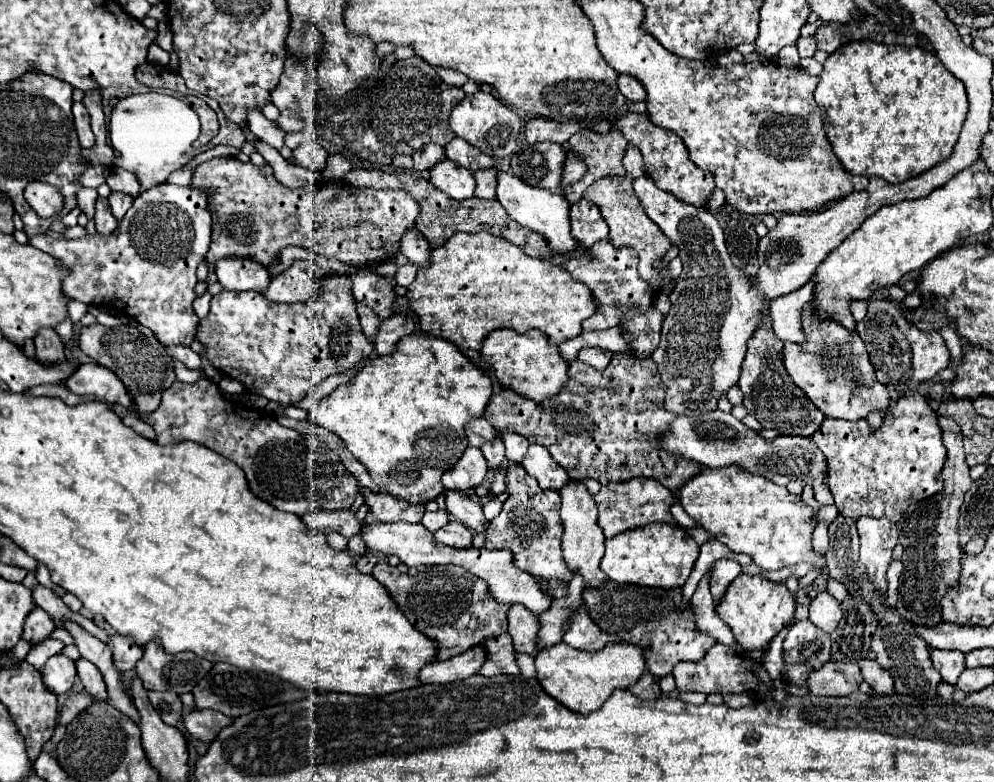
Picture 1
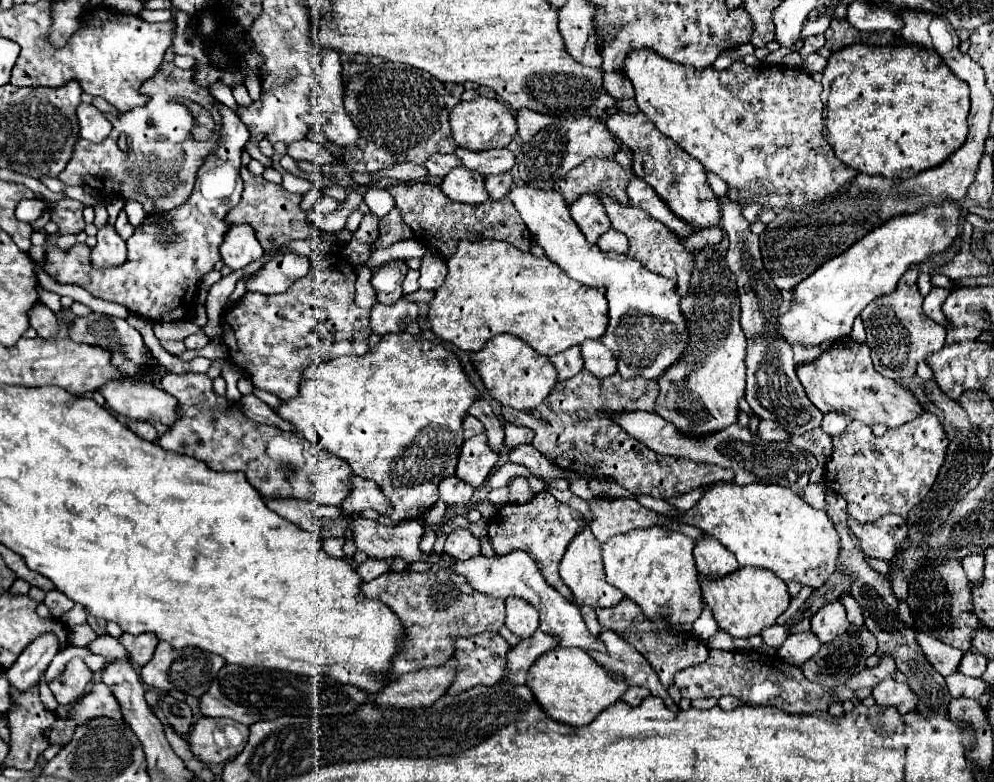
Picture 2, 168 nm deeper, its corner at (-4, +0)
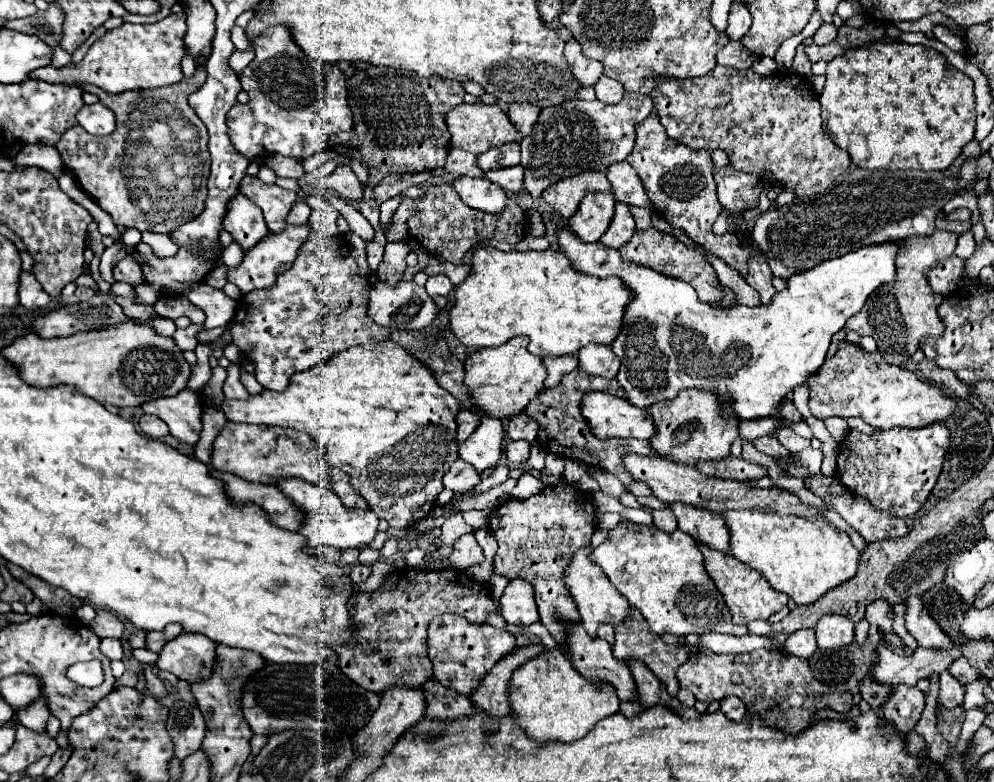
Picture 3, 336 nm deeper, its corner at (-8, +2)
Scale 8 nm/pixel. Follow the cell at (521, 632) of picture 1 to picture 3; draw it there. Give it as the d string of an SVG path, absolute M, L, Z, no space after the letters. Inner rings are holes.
M510 580L500 598L502 616L508 624L528 626L538 622L538 608L534 602L534 588L524 580Z

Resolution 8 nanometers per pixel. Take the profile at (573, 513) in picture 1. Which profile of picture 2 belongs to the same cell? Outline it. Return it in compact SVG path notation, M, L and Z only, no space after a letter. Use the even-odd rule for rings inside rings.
M584 522L584 528L580 530L580 534L576 534L572 538L570 546L566 548L566 554L560 562L560 576L562 576L564 584L572 590L576 602L580 602L580 604L588 604L594 608L596 606L608 608L608 606L618 604L624 598L624 594L618 588L614 588L606 582L606 576L602 570L602 544L594 538L588 522Z

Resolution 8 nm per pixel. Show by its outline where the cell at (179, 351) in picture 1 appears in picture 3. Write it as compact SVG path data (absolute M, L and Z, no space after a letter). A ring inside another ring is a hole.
M222 326L222 328L214 328L214 330L206 330L206 332L200 332L198 334L198 342L202 342L202 344L212 344L212 342L216 342L220 336L222 336L222 332L226 332L230 326Z

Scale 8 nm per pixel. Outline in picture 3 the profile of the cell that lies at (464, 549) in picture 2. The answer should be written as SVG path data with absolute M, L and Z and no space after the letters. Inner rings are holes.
M464 534L454 542L454 550L450 554L452 568L466 570L466 568L482 564L482 562L484 562L484 554L482 554L482 548L478 546L474 534Z

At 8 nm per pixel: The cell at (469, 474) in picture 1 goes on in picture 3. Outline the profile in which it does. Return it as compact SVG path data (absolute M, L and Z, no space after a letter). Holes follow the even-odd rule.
M480 416L478 428L472 436L460 442L460 458L472 464L478 472L492 468L502 456L502 440L504 440L504 426L496 418Z

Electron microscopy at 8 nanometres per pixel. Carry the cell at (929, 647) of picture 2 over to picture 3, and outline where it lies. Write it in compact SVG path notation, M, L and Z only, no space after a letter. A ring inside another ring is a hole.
M912 596L904 602L906 606L906 630L918 640L922 648L936 648L936 650L948 650L952 648L952 640L932 622L932 616L928 616L926 606L922 604L922 596Z

